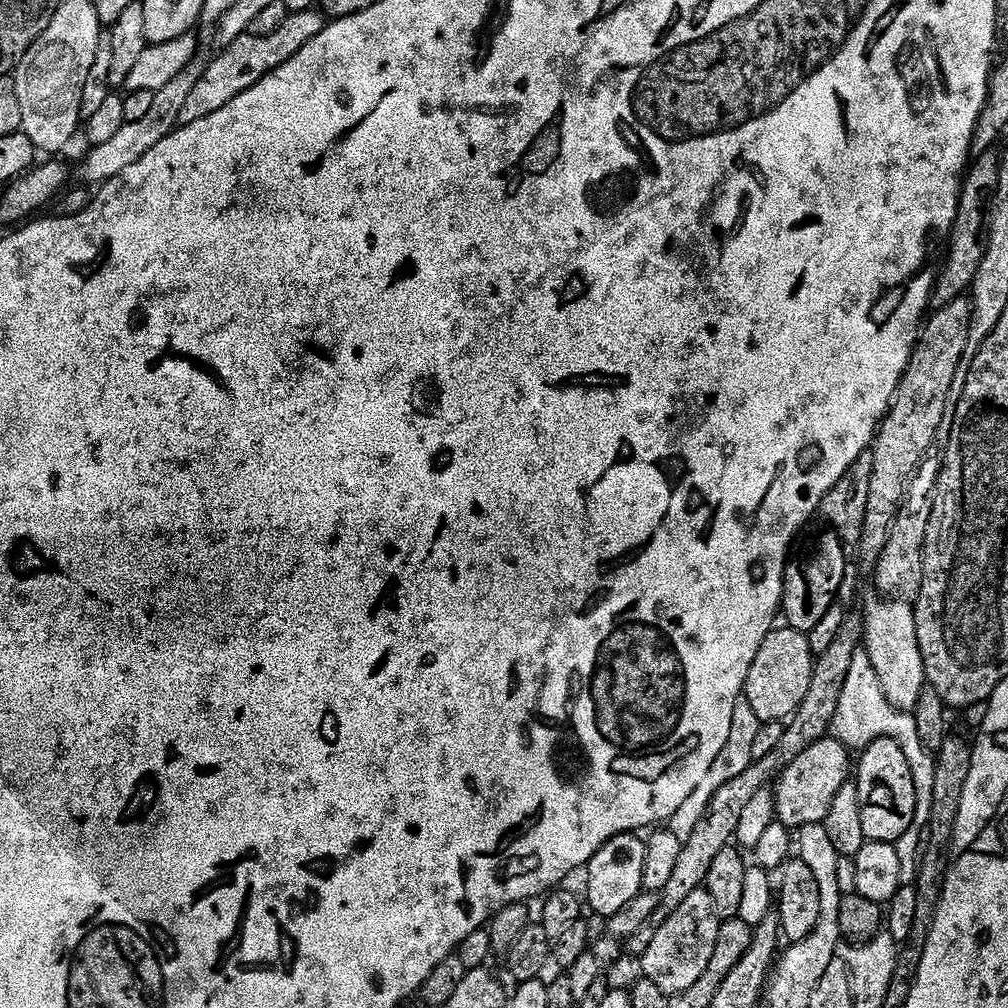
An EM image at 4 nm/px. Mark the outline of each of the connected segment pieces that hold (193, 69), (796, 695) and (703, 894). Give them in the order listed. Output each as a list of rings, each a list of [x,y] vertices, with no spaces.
[[[196,62],[189,64],[186,71],[178,74],[178,78],[166,82],[162,90],[154,92],[154,102],[150,105],[149,112],[144,117],[138,118],[138,122],[125,122],[122,130],[118,130],[118,134],[114,134],[110,142],[102,142],[91,149],[92,153],[80,164],[80,176],[84,179],[81,181],[85,185],[99,186],[110,178],[122,174],[126,166],[134,166],[134,162],[138,162],[142,154],[150,154],[150,150],[154,150],[154,146],[158,146],[162,138],[176,131],[182,118],[182,110],[186,110],[186,98],[190,98],[190,90],[196,88],[202,71],[201,65],[198,65]]]
[[[787,626],[773,627],[771,634],[762,642],[758,650],[758,658],[754,658],[754,666],[750,666],[750,674],[746,674],[743,696],[750,702],[754,714],[758,714],[761,724],[775,720],[788,722],[802,705],[802,700],[809,693],[812,666],[814,663],[814,648],[807,635]]]
[[[699,890],[690,894],[690,898],[686,899],[678,910],[670,914],[660,928],[653,931],[650,946],[642,957],[643,975],[650,982],[654,982],[658,990],[662,990],[668,996],[677,996],[679,992],[690,990],[690,986],[694,986],[694,982],[698,982],[698,978],[706,974],[706,966],[710,966],[710,958],[714,958],[714,942],[718,942],[718,930],[721,923],[714,910],[714,898],[710,898],[707,890]]]

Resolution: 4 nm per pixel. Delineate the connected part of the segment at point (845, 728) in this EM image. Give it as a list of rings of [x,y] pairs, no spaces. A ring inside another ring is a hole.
[[[864,646],[854,654],[854,662],[850,662],[846,682],[843,683],[842,694],[838,701],[838,710],[834,713],[830,731],[831,739],[841,742],[861,740],[867,742],[878,738],[896,740],[902,746],[902,754],[906,754],[906,762],[910,762],[910,770],[916,777],[916,817],[912,823],[912,832],[923,832],[926,822],[930,822],[930,802],[934,798],[934,770],[936,769],[935,755],[925,746],[922,738],[918,738],[918,726],[912,712],[903,712],[895,708],[886,698],[882,690],[882,682],[878,682],[870,654]]]

